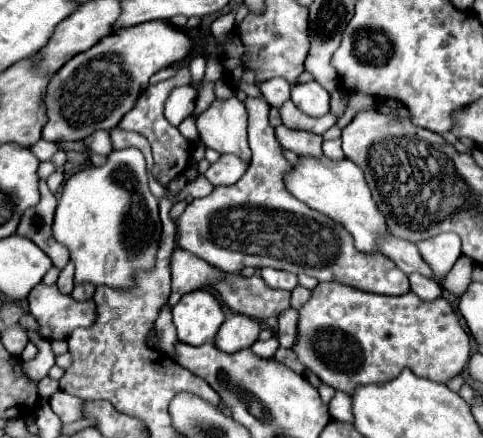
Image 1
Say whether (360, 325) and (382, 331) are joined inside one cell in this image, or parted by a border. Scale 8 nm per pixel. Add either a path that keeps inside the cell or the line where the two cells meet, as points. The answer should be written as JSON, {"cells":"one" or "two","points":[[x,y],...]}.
{"cells":"one","points":[[377,321]]}

